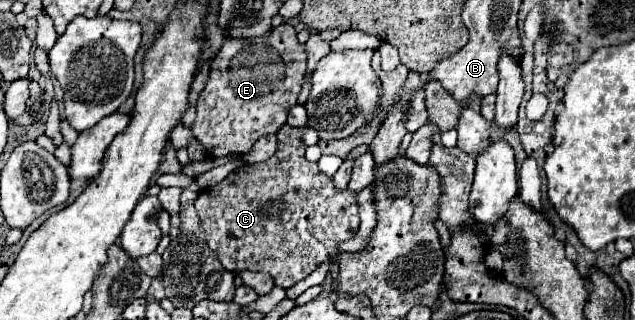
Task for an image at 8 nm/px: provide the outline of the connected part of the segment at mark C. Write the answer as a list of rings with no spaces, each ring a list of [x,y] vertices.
[[[283,126],[277,132],[279,150],[261,164],[233,172],[217,188],[207,188],[195,200],[195,208],[205,232],[207,246],[219,256],[221,264],[233,270],[253,270],[267,272],[277,286],[289,288],[317,270],[323,262],[339,254],[339,246],[355,238],[359,230],[359,212],[357,202],[351,190],[335,190],[333,178],[319,172],[317,164],[305,158],[305,144],[301,140],[303,128]]]

